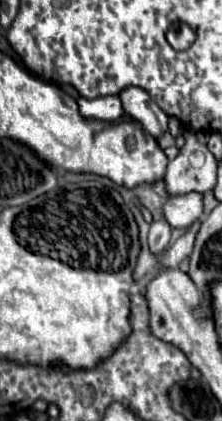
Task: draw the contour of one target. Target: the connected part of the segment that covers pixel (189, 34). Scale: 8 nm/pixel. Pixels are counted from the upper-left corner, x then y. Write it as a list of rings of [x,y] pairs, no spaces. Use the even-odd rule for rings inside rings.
[[[169,29],[167,31],[167,41],[173,49],[189,49],[195,41],[193,29]]]

